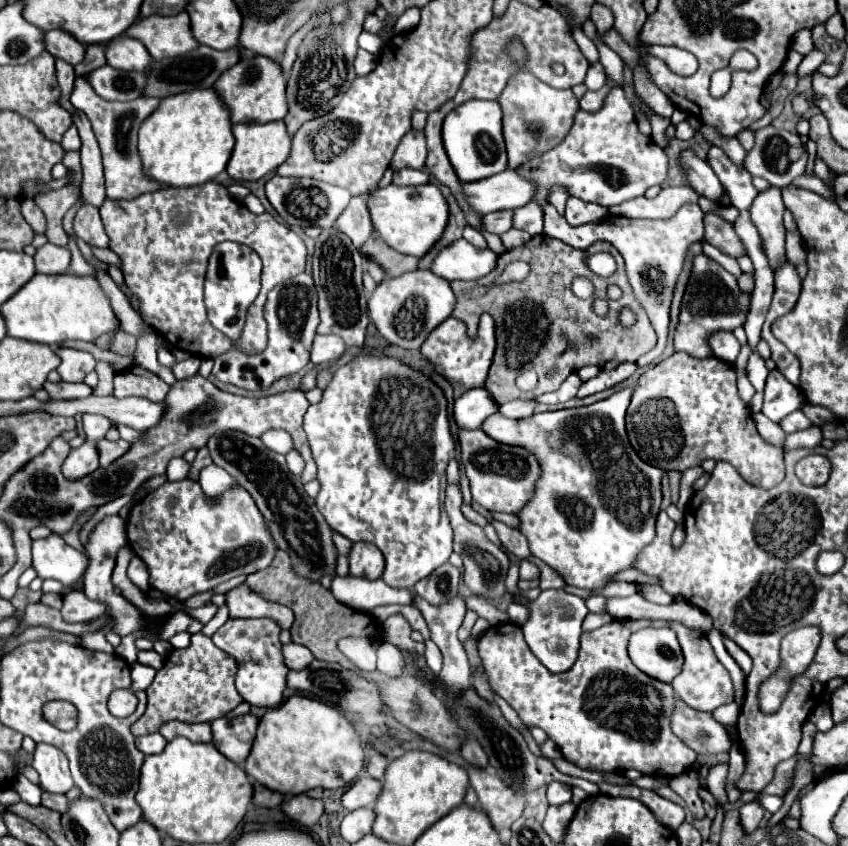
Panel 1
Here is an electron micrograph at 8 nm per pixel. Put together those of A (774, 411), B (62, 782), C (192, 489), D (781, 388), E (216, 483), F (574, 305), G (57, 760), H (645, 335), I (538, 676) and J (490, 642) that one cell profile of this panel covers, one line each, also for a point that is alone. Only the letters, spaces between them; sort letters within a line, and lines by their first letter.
A D
B G
C
E
F H
I J

